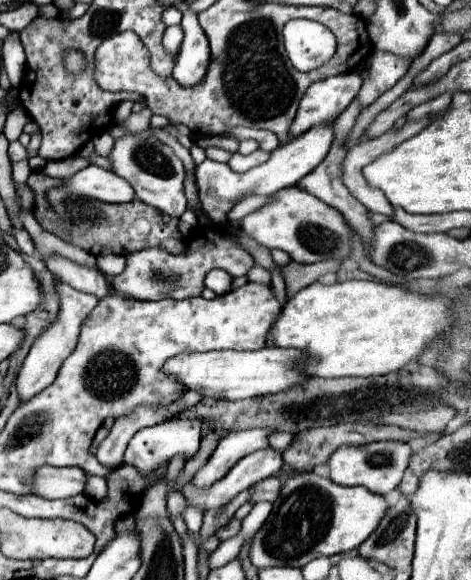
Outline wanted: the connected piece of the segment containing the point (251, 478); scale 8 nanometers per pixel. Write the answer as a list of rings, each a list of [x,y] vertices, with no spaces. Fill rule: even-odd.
[[[268,449],[268,451],[256,451],[252,455],[246,455],[240,459],[220,481],[212,483],[210,487],[194,487],[188,483],[182,493],[194,507],[208,511],[228,505],[240,491],[248,489],[260,479],[272,477],[282,467],[282,453]]]

